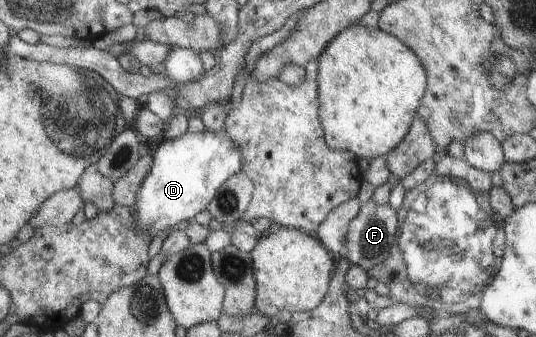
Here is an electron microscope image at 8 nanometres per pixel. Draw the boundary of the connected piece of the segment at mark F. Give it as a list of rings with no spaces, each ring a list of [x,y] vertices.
[[[373,199],[363,203],[359,214],[349,223],[346,234],[344,251],[346,259],[354,266],[363,268],[366,272],[371,270],[376,264],[385,262],[393,253],[397,243],[397,210],[389,203],[385,205],[377,204]]]

